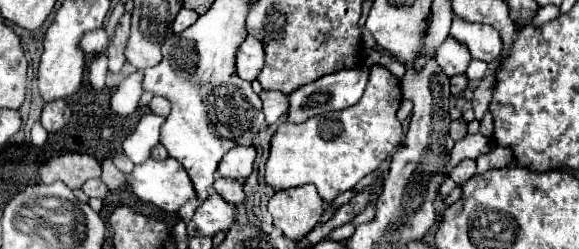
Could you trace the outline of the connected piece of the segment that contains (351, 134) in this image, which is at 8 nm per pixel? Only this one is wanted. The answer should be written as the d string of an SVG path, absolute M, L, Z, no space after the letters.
M372 66L362 100L342 112L314 116L302 124L282 122L272 136L264 180L274 190L314 184L326 202L352 190L364 176L380 168L402 142L402 126L396 110L402 102L400 82L382 66Z

